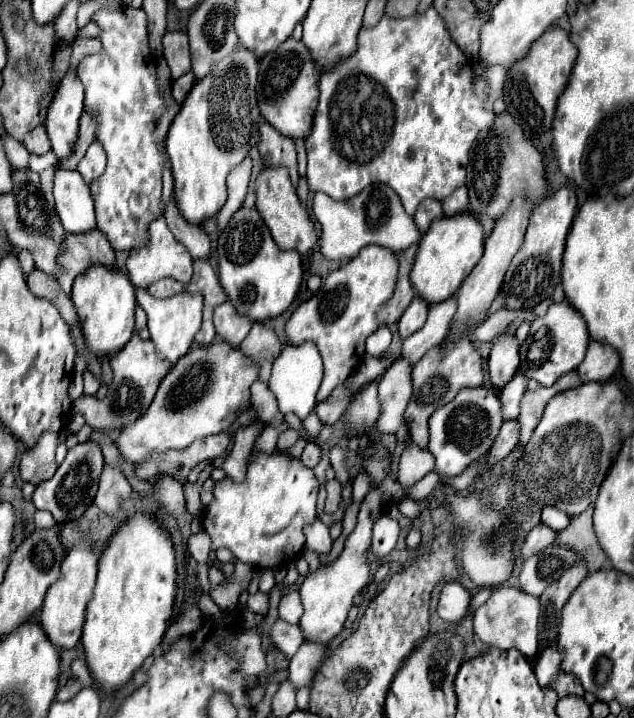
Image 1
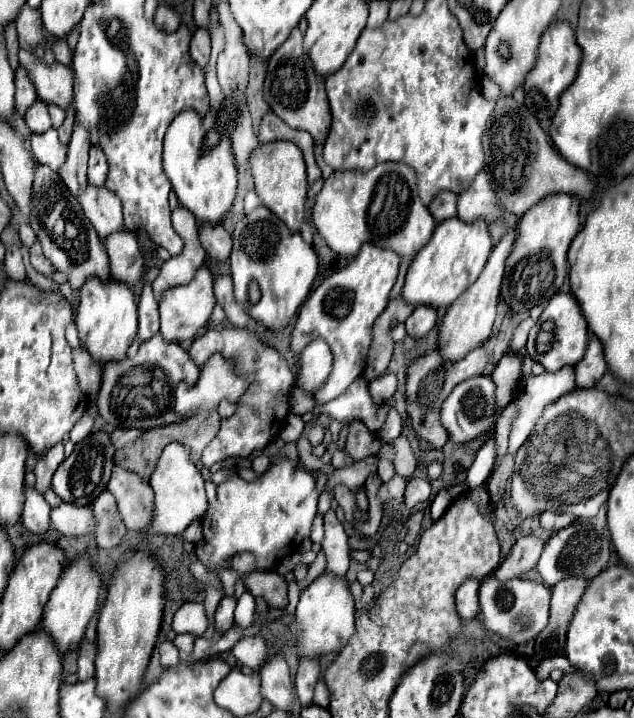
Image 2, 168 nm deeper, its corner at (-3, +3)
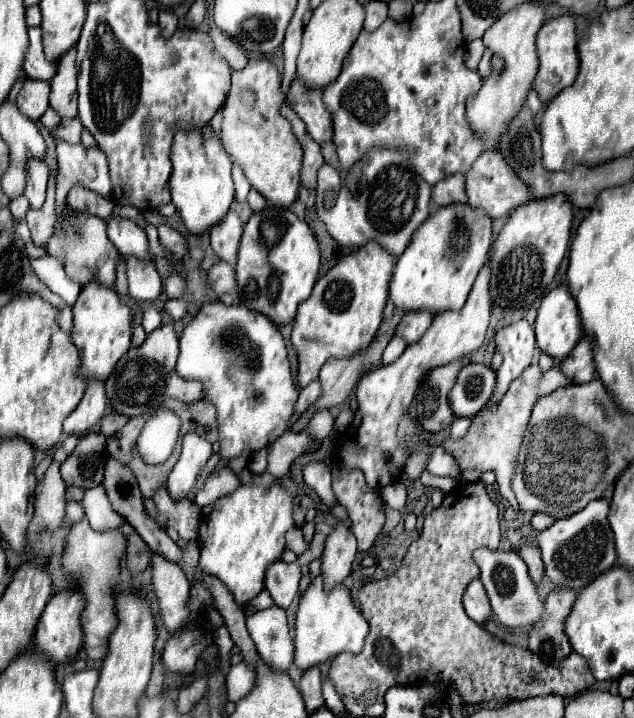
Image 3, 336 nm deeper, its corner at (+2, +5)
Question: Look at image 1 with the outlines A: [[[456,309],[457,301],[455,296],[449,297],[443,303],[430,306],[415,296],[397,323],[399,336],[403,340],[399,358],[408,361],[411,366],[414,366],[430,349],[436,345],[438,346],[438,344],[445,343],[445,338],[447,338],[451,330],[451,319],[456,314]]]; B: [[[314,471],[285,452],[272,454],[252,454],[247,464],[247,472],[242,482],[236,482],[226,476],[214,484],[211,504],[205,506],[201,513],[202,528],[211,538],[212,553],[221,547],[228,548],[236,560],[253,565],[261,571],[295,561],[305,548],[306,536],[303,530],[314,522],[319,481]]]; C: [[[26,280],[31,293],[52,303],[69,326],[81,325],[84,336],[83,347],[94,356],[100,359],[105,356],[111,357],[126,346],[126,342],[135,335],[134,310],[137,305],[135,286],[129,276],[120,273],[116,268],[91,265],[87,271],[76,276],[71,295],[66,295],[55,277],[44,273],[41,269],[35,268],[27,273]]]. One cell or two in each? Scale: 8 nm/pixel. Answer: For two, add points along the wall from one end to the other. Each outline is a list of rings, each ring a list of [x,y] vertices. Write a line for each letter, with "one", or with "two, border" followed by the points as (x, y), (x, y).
A: two, border (429, 306), (423, 325), (403, 340)
B: one
C: two, border (70, 295), (75, 309), (79, 323)

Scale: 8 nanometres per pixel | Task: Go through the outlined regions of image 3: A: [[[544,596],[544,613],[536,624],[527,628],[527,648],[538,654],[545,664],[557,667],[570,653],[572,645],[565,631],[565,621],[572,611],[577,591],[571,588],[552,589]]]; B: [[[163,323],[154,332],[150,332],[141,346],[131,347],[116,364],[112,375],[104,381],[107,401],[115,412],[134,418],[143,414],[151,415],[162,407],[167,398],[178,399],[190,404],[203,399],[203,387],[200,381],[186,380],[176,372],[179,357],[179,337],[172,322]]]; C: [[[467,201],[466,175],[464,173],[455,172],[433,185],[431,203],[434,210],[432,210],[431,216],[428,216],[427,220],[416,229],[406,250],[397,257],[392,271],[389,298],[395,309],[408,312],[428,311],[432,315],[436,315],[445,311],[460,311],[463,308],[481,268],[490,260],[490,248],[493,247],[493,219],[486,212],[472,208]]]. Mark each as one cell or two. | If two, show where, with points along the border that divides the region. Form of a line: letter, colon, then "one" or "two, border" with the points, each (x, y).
A: one
B: one
C: two, border (466, 203), (450, 203), (434, 208)

